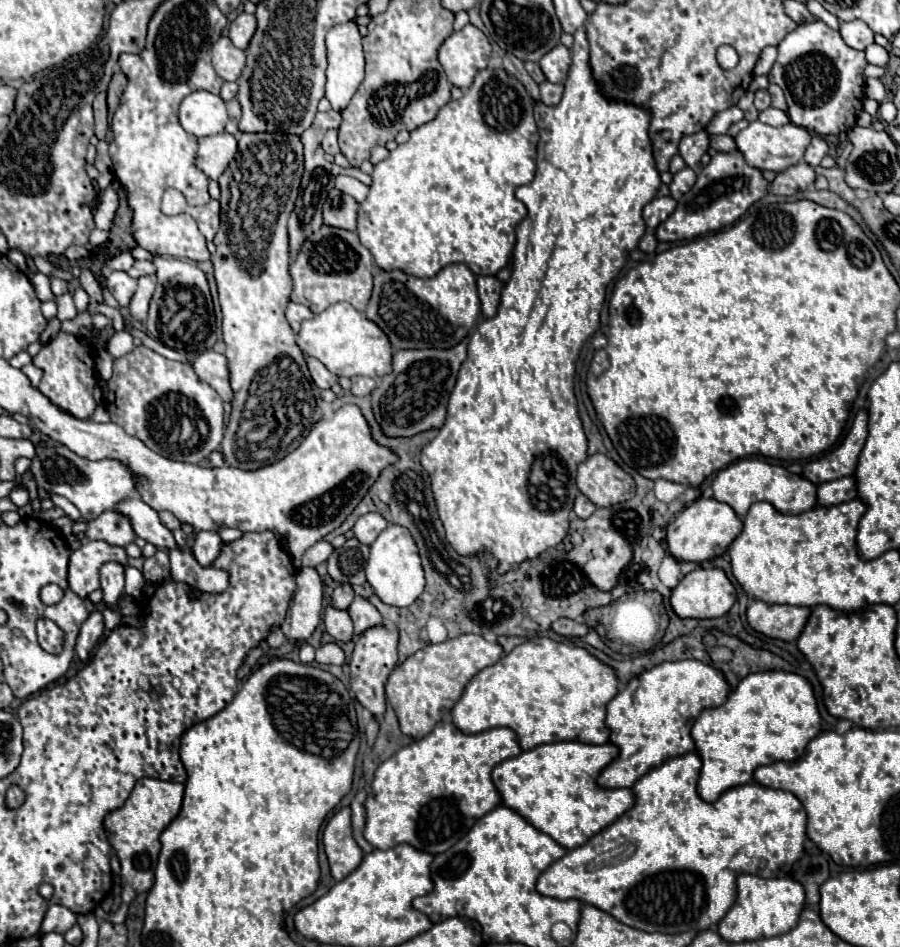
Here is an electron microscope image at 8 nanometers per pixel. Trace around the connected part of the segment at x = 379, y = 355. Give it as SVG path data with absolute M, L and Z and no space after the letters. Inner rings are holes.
M335 303L313 319L303 321L297 333L297 345L305 357L315 357L335 375L363 375L375 379L391 373L391 343L387 335L349 303Z

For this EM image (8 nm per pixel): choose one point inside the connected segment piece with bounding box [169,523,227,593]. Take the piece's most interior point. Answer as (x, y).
(184, 566)

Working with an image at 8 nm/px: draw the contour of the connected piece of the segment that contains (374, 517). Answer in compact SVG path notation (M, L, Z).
M367 513L367 515L357 519L357 523L353 527L353 533L355 533L355 539L359 543L371 545L385 527L387 527L387 521L379 513Z

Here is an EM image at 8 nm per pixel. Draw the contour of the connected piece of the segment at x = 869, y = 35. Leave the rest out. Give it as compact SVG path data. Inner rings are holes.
M841 21L839 33L843 41L857 51L865 51L865 47L873 43L873 31L863 21Z

